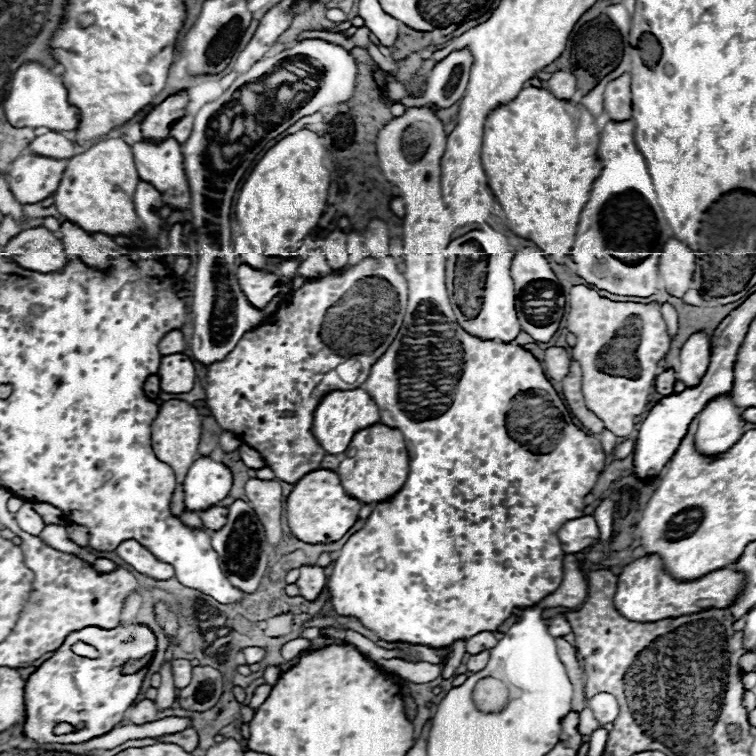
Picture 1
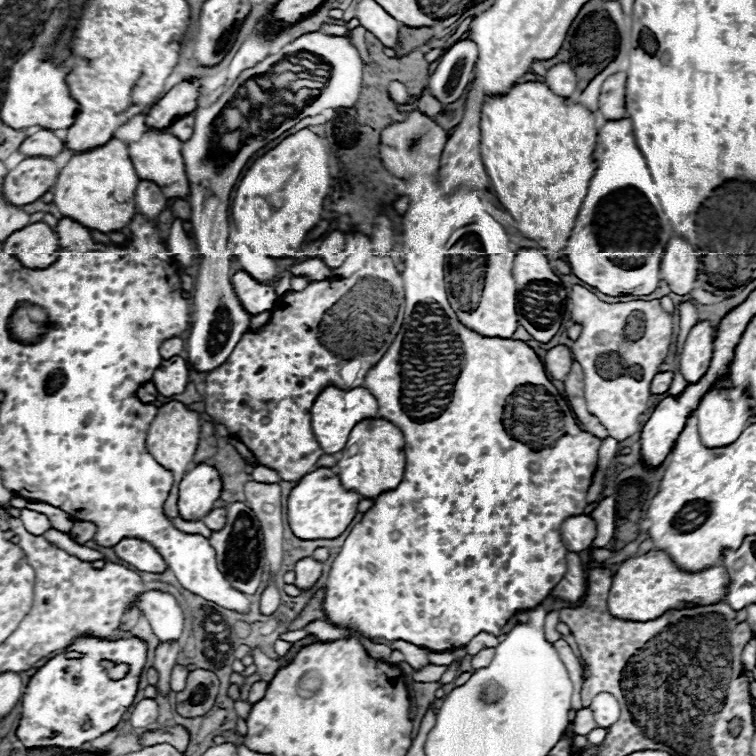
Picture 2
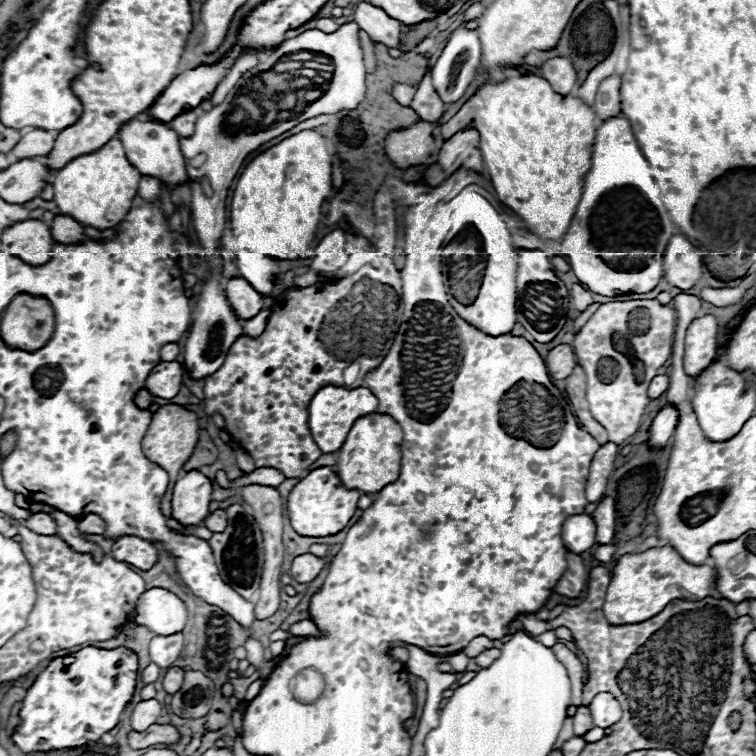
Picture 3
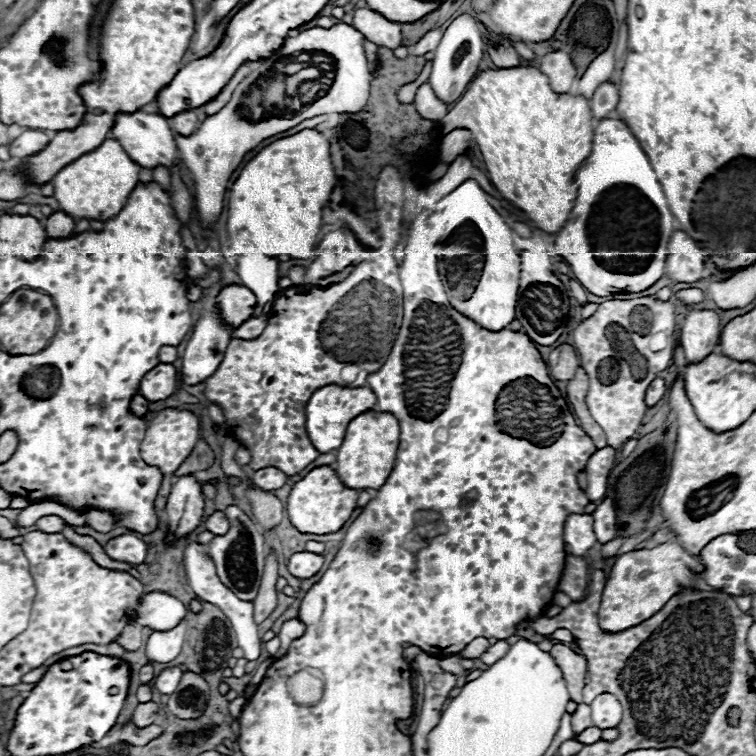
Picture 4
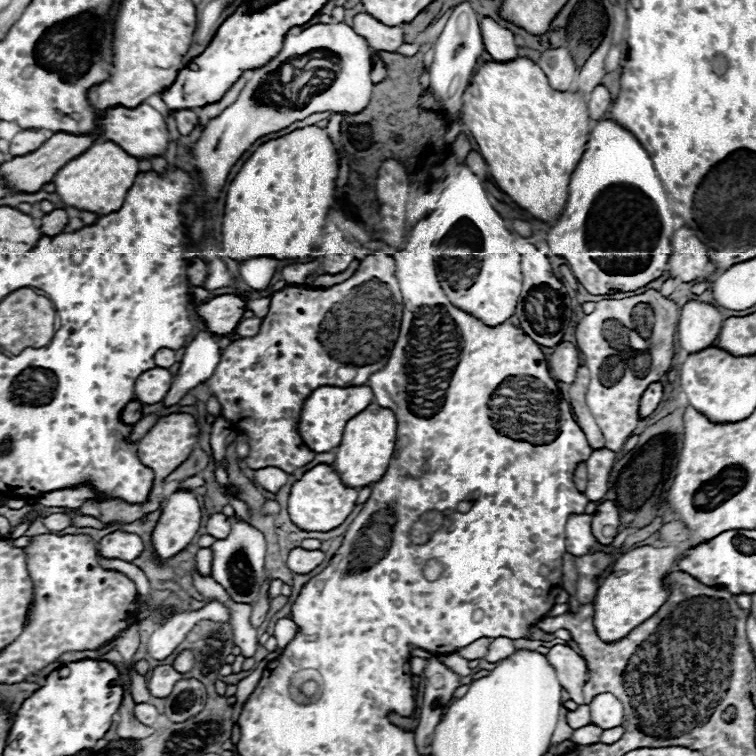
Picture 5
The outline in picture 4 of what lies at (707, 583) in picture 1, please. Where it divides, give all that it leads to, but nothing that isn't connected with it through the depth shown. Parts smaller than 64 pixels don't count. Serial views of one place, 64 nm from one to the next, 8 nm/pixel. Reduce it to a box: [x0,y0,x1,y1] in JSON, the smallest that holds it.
[600,542,704,632]

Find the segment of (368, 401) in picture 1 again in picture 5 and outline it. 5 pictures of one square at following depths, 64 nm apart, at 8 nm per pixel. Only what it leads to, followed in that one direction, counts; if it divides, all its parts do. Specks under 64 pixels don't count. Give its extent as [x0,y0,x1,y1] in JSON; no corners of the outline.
[300,386,374,452]

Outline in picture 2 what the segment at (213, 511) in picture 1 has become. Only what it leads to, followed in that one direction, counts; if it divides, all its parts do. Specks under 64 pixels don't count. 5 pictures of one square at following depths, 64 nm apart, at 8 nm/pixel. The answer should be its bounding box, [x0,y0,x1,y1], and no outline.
[202,508,226,530]

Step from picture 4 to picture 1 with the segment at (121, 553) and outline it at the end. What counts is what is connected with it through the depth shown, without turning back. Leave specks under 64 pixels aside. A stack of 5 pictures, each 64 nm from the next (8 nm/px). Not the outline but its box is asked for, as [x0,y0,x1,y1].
[116,540,174,580]

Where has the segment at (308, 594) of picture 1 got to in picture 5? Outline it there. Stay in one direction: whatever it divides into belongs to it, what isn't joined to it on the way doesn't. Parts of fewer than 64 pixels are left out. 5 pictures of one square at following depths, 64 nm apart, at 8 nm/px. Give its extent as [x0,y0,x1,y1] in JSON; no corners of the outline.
[288,548,324,574]

